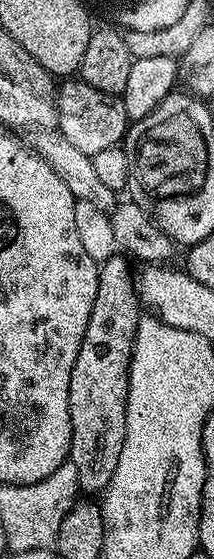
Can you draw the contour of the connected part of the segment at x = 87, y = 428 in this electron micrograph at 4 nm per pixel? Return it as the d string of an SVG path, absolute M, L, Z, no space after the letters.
M115 253L106 263L100 264L97 272L97 292L95 293L95 305L91 305L91 317L87 321L87 333L83 333L83 341L79 345L79 357L75 357L75 365L71 369L71 385L69 386L69 412L71 413L71 445L69 446L68 462L75 465L78 470L77 484L86 496L97 497L109 486L111 477L115 473L115 465L119 465L119 453L123 449L125 440L125 406L127 405L127 393L129 392L129 359L133 355L133 342L137 336L137 321L142 318L143 311L139 306L137 288L135 286L134 272L129 272L130 260L124 254Z

